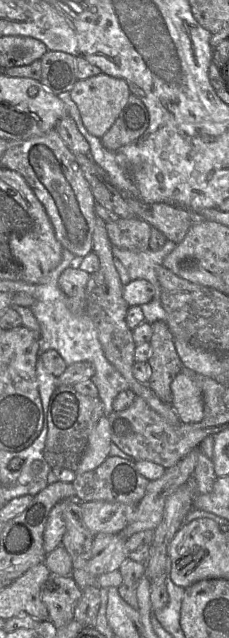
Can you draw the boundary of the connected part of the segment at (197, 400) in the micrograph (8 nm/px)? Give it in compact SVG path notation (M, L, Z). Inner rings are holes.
M182 371L171 383L172 403L182 423L200 422L204 416L204 401L200 388Z

